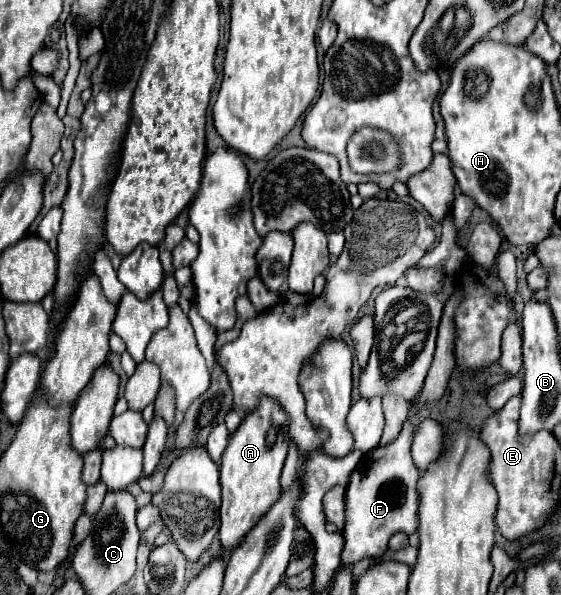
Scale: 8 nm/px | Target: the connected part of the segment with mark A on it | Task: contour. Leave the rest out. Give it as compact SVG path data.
M264 397L254 413L262 425L242 425L232 435L222 453L220 461L220 485L222 485L222 507L220 507L220 541L224 549L234 549L242 537L258 523L258 519L270 509L280 497L280 471L290 449L288 417L282 407L270 397Z

